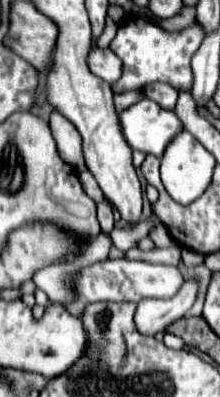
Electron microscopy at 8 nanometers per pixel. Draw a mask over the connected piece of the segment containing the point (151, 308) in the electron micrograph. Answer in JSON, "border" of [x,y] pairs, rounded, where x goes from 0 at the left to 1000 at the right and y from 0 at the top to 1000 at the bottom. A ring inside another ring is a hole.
{"border":[[[859,705],[823,720],[823,730],[786,751],[641,756],[614,786],[623,831],[659,846],[705,846],[714,836],[750,836],[759,821],[777,821],[795,806],[832,801],[859,786],[859,776],[886,761],[886,746],[895,746],[895,715]]]}

